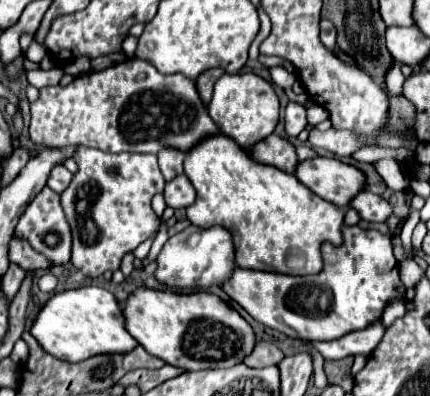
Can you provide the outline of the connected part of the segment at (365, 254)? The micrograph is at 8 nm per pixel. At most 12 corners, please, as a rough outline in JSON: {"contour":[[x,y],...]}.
{"contour":[[342,227],[318,275],[236,269],[220,285],[258,323],[332,341],[406,287],[390,237]]}

